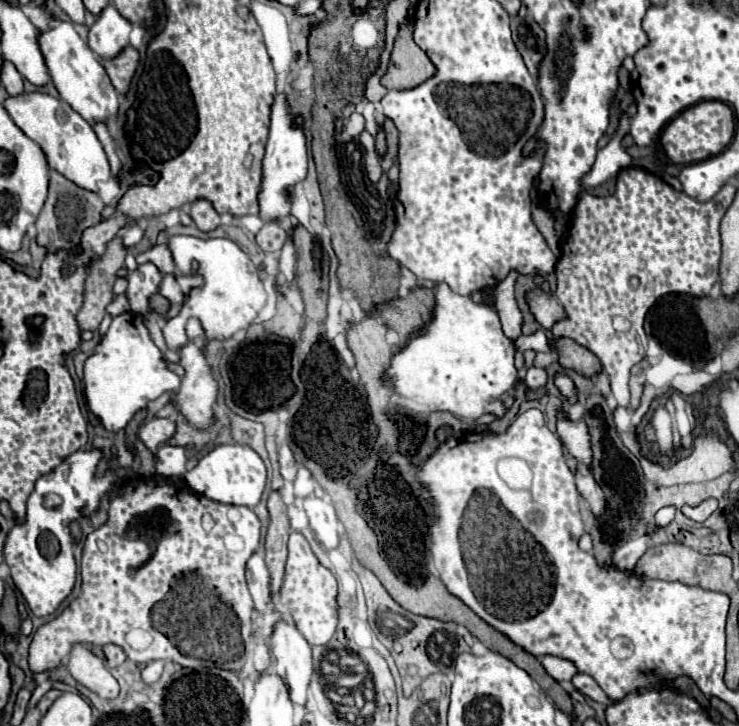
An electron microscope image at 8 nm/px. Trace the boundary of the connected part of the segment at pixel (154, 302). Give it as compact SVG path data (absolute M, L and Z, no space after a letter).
M155 293L155 295L149 297L149 307L151 307L151 311L155 311L155 313L159 313L159 315L167 315L167 311L169 311L169 301L167 301L163 295Z

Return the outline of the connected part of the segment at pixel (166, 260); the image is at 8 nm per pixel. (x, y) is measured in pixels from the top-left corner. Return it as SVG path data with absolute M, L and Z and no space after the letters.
M165 231L159 233L157 243L149 251L137 255L137 263L153 263L163 275L169 275L175 271L175 263L173 263L169 245L167 245L167 233Z

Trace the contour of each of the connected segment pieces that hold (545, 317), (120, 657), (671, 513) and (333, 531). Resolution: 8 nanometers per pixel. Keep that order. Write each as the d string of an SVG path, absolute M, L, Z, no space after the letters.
M537 287L537 289L529 291L527 299L529 299L529 307L531 307L535 319L545 329L551 329L557 321L565 319L565 309L559 305L559 301L551 293L545 293Z
M105 645L103 651L105 651L109 667L117 667L117 665L121 665L125 661L125 651L119 645Z
M667 505L667 507L661 507L657 513L655 513L655 527L657 529L663 529L667 527L675 517L675 507L673 505Z
M307 497L303 507L309 517L309 527L315 533L315 541L325 549L335 549L339 545L339 523L333 505L317 497Z

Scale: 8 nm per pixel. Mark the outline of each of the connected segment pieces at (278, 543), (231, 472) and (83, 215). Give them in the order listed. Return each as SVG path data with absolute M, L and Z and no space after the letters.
M271 491L267 509L271 515L271 523L265 537L265 551L267 551L267 567L271 573L271 589L277 593L283 583L283 571L285 571L285 559L287 559L287 537L289 537L289 517L287 517L287 505L283 503L281 491Z
M239 443L219 445L211 453L201 457L197 467L187 471L183 475L183 479L193 491L197 491L213 501L245 505L245 507L253 509L259 503L263 489L265 489L265 463L251 447L243 447Z
M51 171L51 183L49 183L49 197L43 205L43 211L39 213L39 219L35 223L37 235L35 241L37 245L45 247L49 253L57 253L57 251L69 251L71 257L75 257L81 251L81 235L87 227L97 225L99 221L103 221L103 209L105 203L101 201L101 197L97 193L85 191L81 187L77 187L75 183L71 183L69 179L65 179L61 173Z

